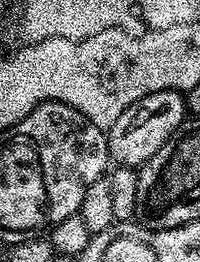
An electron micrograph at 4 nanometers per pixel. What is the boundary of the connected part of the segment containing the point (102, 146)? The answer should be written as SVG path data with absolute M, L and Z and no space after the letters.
M47 100L31 110L21 121L23 121L23 130L37 140L43 158L51 160L51 168L47 168L47 172L59 172L57 158L59 162L63 158L63 170L71 172L71 176L75 176L75 172L79 172L77 176L81 176L81 166L83 166L83 174L85 168L95 174L99 164L108 163L109 146L106 133L90 124L83 114L79 114L71 106L55 100Z

